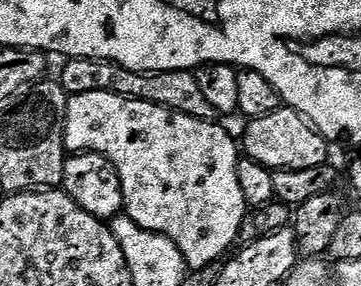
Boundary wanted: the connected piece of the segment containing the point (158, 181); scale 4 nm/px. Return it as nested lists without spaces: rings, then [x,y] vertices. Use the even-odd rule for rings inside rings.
[[[111,91],[80,93],[65,101],[66,116],[60,119],[60,135],[62,131],[65,150],[102,155],[110,162],[118,174],[125,218],[138,226],[139,231],[148,229],[170,240],[187,268],[217,264],[227,254],[225,251],[236,243],[242,216],[248,210],[232,182],[231,172],[230,175],[226,172],[226,166],[230,162],[231,166],[236,159],[236,143],[230,140],[229,133],[217,127],[217,122],[197,119],[148,101],[126,99]]]

